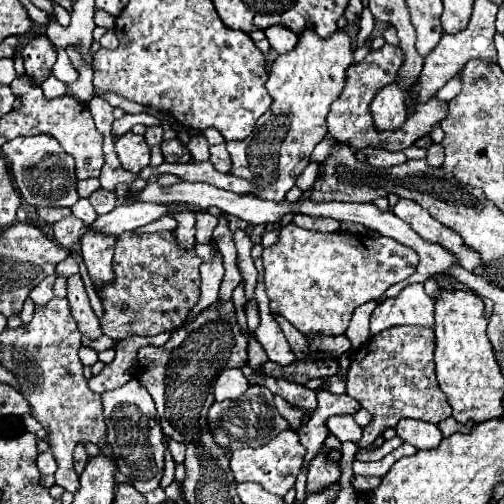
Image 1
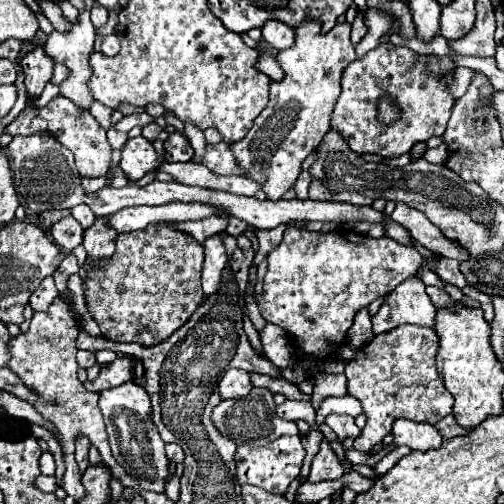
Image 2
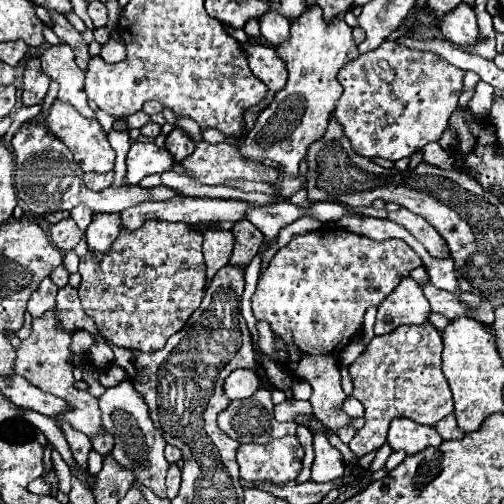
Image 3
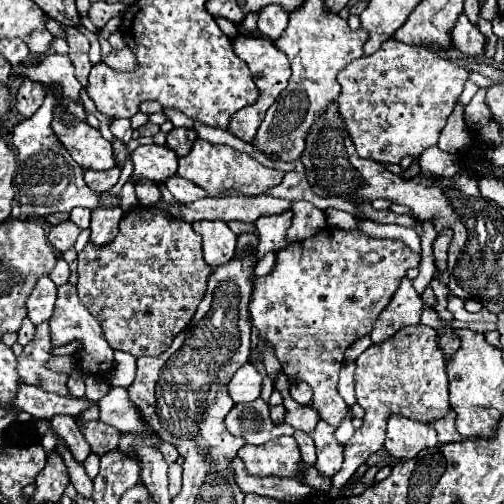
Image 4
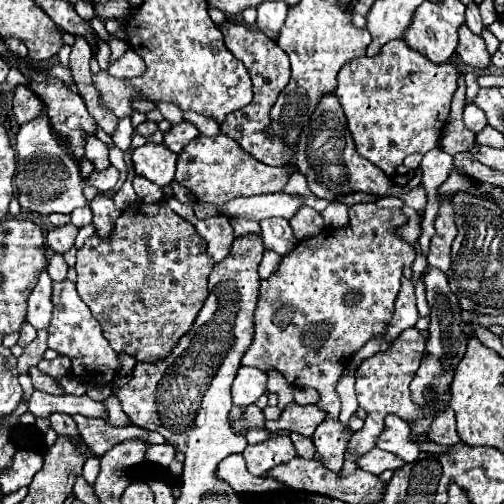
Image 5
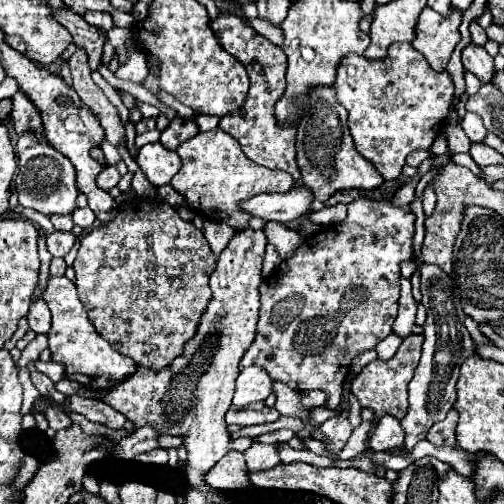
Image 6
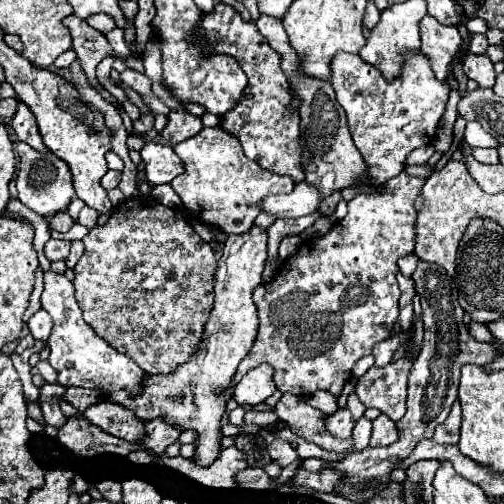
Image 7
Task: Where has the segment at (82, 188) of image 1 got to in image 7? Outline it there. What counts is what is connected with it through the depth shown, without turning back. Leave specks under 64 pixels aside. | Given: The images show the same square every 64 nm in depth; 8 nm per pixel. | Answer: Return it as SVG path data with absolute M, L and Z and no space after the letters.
M108 170L108 172L102 176L102 180L100 180L100 182L102 182L102 188L104 188L104 190L116 188L116 186L120 184L120 176L122 176L122 174L120 174L118 170Z

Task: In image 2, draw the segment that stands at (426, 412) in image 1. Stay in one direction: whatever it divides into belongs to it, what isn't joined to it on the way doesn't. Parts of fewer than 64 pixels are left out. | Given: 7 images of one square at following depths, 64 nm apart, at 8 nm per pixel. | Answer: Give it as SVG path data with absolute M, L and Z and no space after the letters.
M400 326L394 328L392 332L384 332L372 338L370 344L362 346L360 352L354 354L354 358L350 362L346 362L346 378L348 378L348 394L358 398L362 402L364 414L368 416L366 426L362 428L360 436L354 440L354 448L356 450L372 450L374 444L382 442L382 438L392 432L392 424L398 418L408 418L408 420L416 420L416 422L428 422L428 424L436 424L440 422L444 416L452 414L452 404L454 398L448 394L448 390L444 388L442 380L436 374L436 356L438 350L438 336L434 332L434 328L426 328L426 326Z

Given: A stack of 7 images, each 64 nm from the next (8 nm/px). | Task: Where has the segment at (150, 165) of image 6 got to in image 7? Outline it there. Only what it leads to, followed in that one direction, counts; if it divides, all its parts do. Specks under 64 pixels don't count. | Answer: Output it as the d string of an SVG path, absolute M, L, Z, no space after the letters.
M146 142L144 148L140 150L146 180L156 186L156 184L168 184L172 182L178 174L184 172L182 160L176 156L172 146L160 144L160 142Z

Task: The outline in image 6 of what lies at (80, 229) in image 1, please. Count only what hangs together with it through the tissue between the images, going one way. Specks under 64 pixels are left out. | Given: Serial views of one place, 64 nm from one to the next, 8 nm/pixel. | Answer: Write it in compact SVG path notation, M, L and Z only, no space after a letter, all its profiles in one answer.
M56 230L56 232L52 232L52 234L46 236L48 252L52 256L58 256L58 258L64 256L64 254L68 254L70 248L74 246L74 242L76 242L76 236L72 232L60 232L60 230Z

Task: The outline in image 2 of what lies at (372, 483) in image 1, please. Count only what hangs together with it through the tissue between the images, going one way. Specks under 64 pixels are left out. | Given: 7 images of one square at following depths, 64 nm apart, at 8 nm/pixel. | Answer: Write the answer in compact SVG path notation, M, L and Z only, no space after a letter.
M350 472L350 474L344 474L340 478L340 484L348 484L356 494L366 492L372 486L372 482L374 482L374 478L366 478L366 476L358 474L358 472Z

